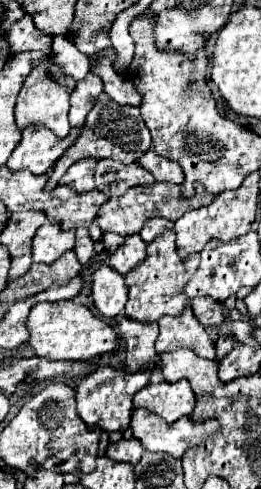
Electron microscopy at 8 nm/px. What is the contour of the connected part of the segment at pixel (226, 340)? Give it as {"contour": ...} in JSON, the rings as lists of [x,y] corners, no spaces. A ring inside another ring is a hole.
{"contour":[[[232,334],[222,335],[215,343],[215,349],[218,360],[229,353],[235,345],[235,338]]]}

